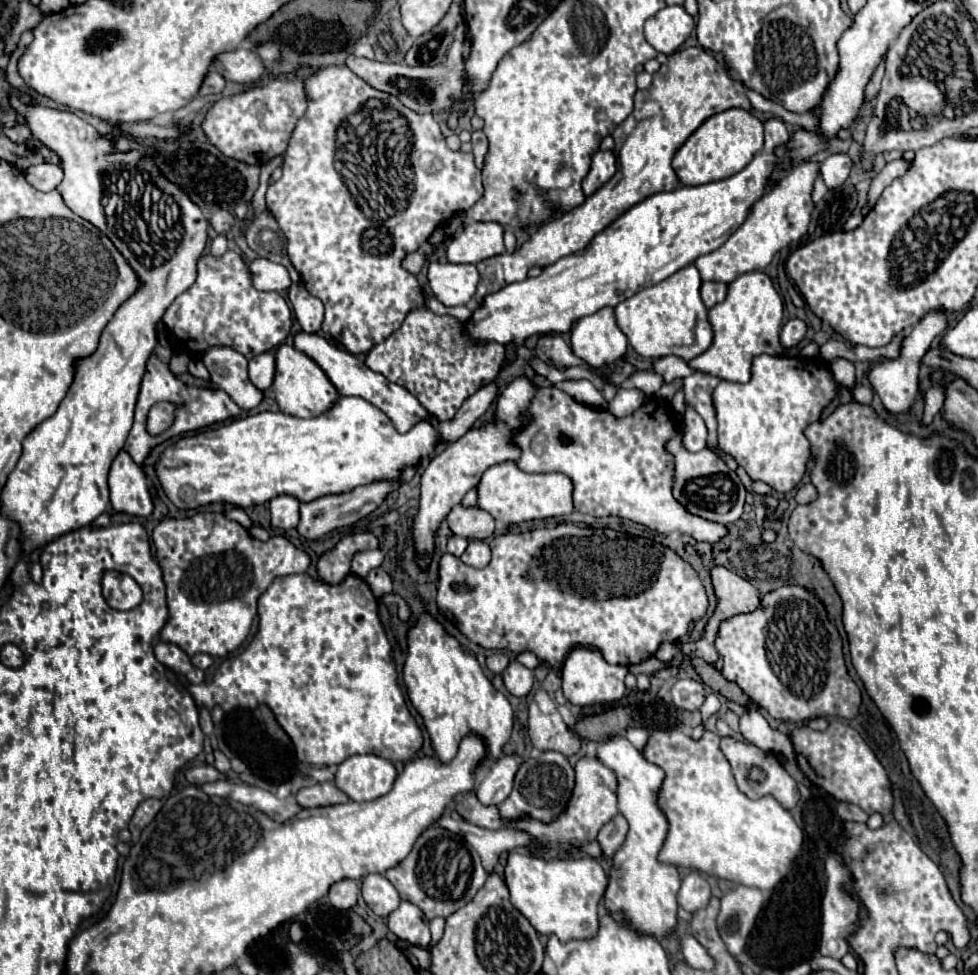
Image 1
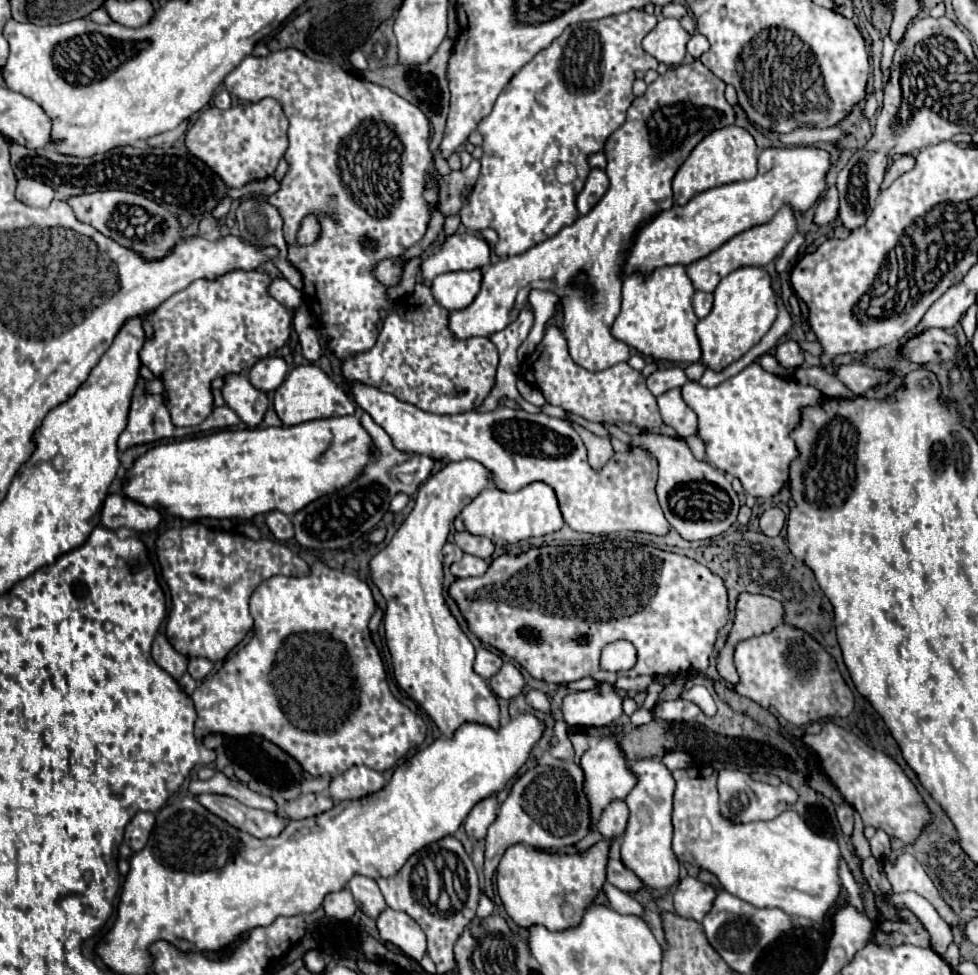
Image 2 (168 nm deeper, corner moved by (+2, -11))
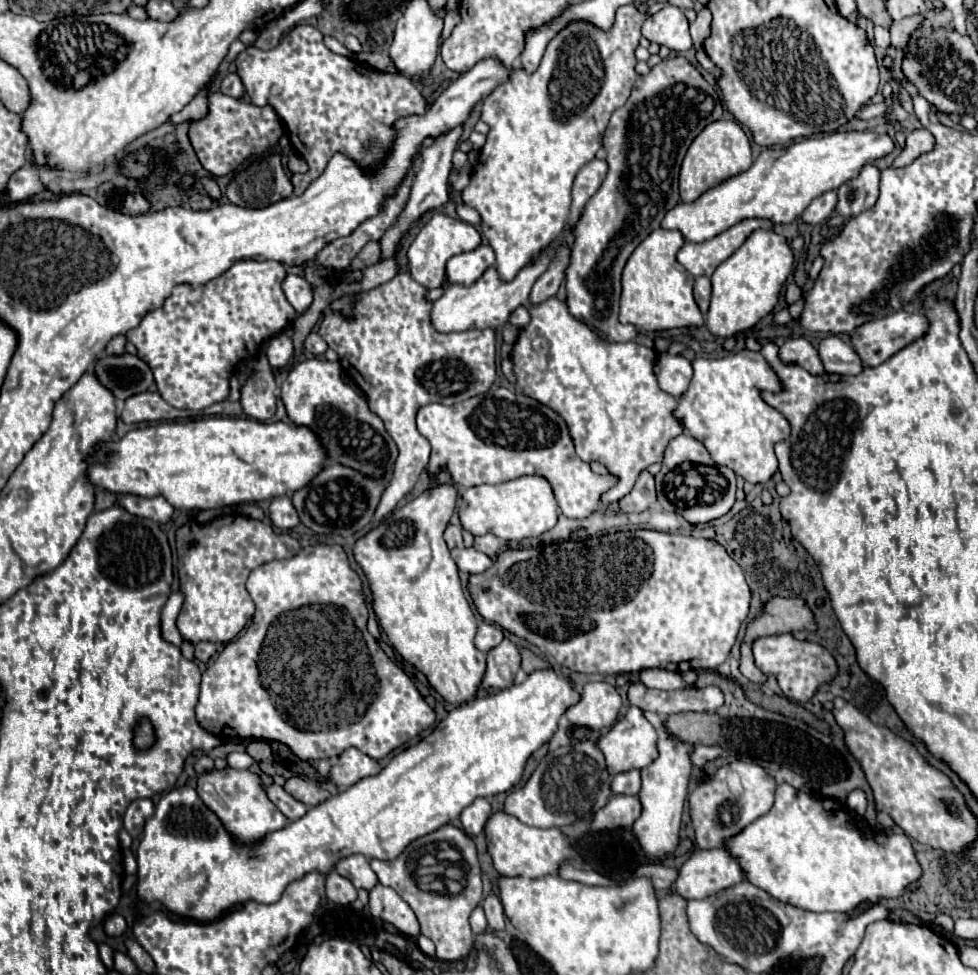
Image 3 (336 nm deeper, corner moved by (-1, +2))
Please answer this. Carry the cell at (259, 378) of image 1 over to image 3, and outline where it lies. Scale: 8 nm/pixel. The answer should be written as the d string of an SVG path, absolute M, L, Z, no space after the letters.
M278 335L278 337L272 339L266 355L268 355L268 361L270 361L272 369L282 369L282 367L286 367L290 363L292 353L294 353L292 339L286 337L286 335Z

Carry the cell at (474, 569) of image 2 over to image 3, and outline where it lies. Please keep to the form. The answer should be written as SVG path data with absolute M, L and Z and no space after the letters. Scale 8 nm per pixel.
M474 547L452 549L452 559L456 561L458 569L464 573L482 573L492 565L492 559L488 555L482 555Z

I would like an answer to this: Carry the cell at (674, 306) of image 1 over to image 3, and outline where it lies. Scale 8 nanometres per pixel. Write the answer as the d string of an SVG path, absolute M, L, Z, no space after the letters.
M652 231L630 255L622 273L620 323L630 323L644 331L668 331L684 327L702 327L704 319L694 301L694 275L676 259L684 239L680 231Z

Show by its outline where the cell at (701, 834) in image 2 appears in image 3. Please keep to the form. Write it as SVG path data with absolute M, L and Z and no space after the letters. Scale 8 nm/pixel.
M780 783L776 803L770 813L752 821L738 835L724 839L724 849L732 855L732 859L738 861L750 883L764 889L782 903L790 903L814 913L852 911L862 901L898 897L920 877L920 865L914 857L910 839L904 833L876 833L862 825L858 825L856 829L856 823L852 821L846 805L842 809L842 805L836 801L814 799L788 783Z

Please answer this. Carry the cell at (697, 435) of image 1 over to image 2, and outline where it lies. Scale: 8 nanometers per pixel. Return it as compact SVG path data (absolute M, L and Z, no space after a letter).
M673 388L657 396L657 406L663 422L675 428L681 436L697 434L697 416L695 412L683 402L681 388Z

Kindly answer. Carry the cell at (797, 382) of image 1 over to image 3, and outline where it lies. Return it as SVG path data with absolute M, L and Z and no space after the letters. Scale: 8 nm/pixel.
M748 349L732 351L722 359L694 359L692 367L694 367L694 377L690 381L688 391L678 399L678 407L676 407L674 415L682 421L684 429L694 439L704 443L710 457L718 465L728 465L744 481L768 483L772 479L772 475L778 471L774 445L780 441L786 441L790 437L788 419L774 407L768 407L760 395L762 391L772 391L772 393L782 391L782 383L780 383L778 375L768 365L768 361L762 357L762 353L754 353Z

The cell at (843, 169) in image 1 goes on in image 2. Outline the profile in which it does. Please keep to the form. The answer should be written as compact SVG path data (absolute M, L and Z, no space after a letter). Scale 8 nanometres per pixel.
M829 186L827 194L823 196L823 200L817 204L815 208L815 218L813 222L817 226L827 226L833 224L837 220L837 208L839 208L839 198L837 198L837 188Z

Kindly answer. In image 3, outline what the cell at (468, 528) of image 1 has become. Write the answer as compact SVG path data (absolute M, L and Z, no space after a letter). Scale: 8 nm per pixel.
M480 535L480 537L474 537L474 549L490 555L490 557L496 557L498 551L500 551L500 539L496 535Z

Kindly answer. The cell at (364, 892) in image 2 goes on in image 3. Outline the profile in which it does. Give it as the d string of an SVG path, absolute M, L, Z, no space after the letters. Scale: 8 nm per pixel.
M350 855L346 859L340 859L336 863L336 871L350 879L350 883L356 887L356 889L366 889L366 891L372 891L376 885L378 885L378 877L374 875L372 867L370 867L370 861L364 857L364 855Z

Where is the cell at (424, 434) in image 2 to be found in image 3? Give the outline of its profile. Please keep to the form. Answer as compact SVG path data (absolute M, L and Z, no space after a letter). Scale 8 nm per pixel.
M494 385L490 391L486 391L486 399L484 395L478 395L454 405L428 403L426 407L418 409L416 429L432 445L428 463L430 473L446 469L452 481L460 487L484 483L494 485L524 475L542 475L550 481L558 507L570 519L586 519L596 511L608 515L642 513L656 503L654 475L642 471L630 495L624 495L618 503L604 505L600 501L602 493L618 483L618 479L614 479L610 473L592 473L590 465L578 459L566 421L554 409L510 387Z

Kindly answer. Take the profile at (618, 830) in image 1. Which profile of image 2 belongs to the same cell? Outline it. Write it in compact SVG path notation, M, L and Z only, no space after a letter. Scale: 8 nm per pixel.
M615 800L601 812L601 818L597 820L597 828L603 836L619 838L625 832L627 818L629 818L629 808L625 800Z

